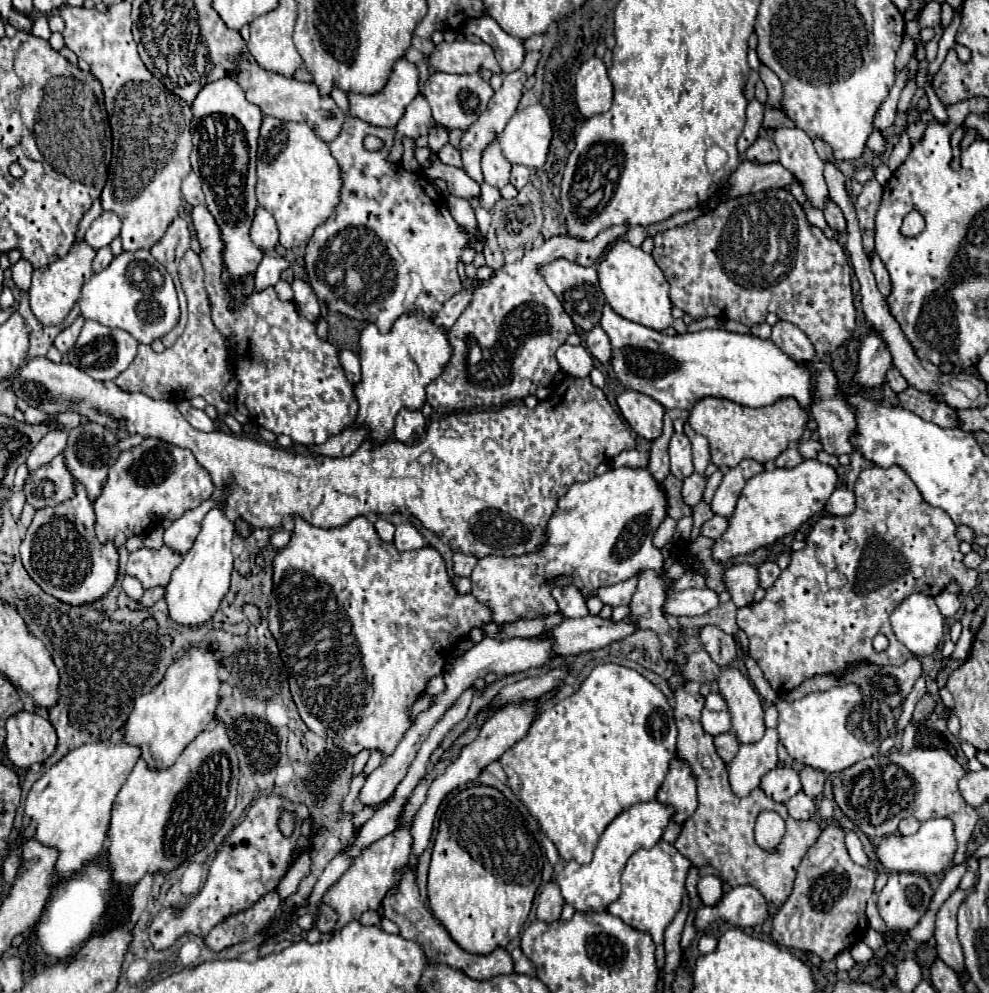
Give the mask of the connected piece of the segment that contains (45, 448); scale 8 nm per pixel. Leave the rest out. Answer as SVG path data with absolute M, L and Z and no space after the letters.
M53 427L53 429L43 437L43 441L31 451L31 455L29 455L29 459L27 459L29 475L31 475L35 469L47 465L47 463L49 463L57 453L61 453L65 447L67 447L67 433L61 431L61 429L57 429L57 427Z

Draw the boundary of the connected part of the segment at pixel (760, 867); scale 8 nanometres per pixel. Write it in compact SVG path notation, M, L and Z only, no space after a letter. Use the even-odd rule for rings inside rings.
M679 671L669 677L669 685L675 693L675 723L679 729L677 757L689 763L691 773L697 781L697 795L699 795L697 811L683 823L681 833L673 845L679 849L679 853L687 855L687 859L691 859L695 867L701 867L701 865L715 867L719 871L719 877L731 887L737 887L737 885L757 887L761 895L779 909L789 899L793 891L797 865L805 857L807 849L817 841L821 827L813 819L797 821L789 817L787 807L783 803L769 799L763 793L763 789L755 789L751 795L739 799L729 787L727 765L717 755L713 737L705 733L701 727L701 709L703 709L705 697L701 693L697 695L687 693L683 689L685 679ZM761 811L777 811L787 823L787 833L781 845L775 849L775 853L765 853L761 847L757 847L753 839L753 825Z

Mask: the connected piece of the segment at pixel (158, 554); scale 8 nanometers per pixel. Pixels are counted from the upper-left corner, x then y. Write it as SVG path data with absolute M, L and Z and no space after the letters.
M143 547L129 555L125 573L139 579L143 589L167 587L173 569L179 565L179 559L181 555L175 555L169 547L161 547L159 551Z

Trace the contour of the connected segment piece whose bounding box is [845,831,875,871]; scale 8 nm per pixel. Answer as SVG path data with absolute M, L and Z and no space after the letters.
M847 831L847 839L845 839L845 843L847 843L847 849L849 849L851 859L853 859L857 865L863 865L863 867L875 871L875 861L871 861L871 859L865 855L859 837L857 837L853 831Z

